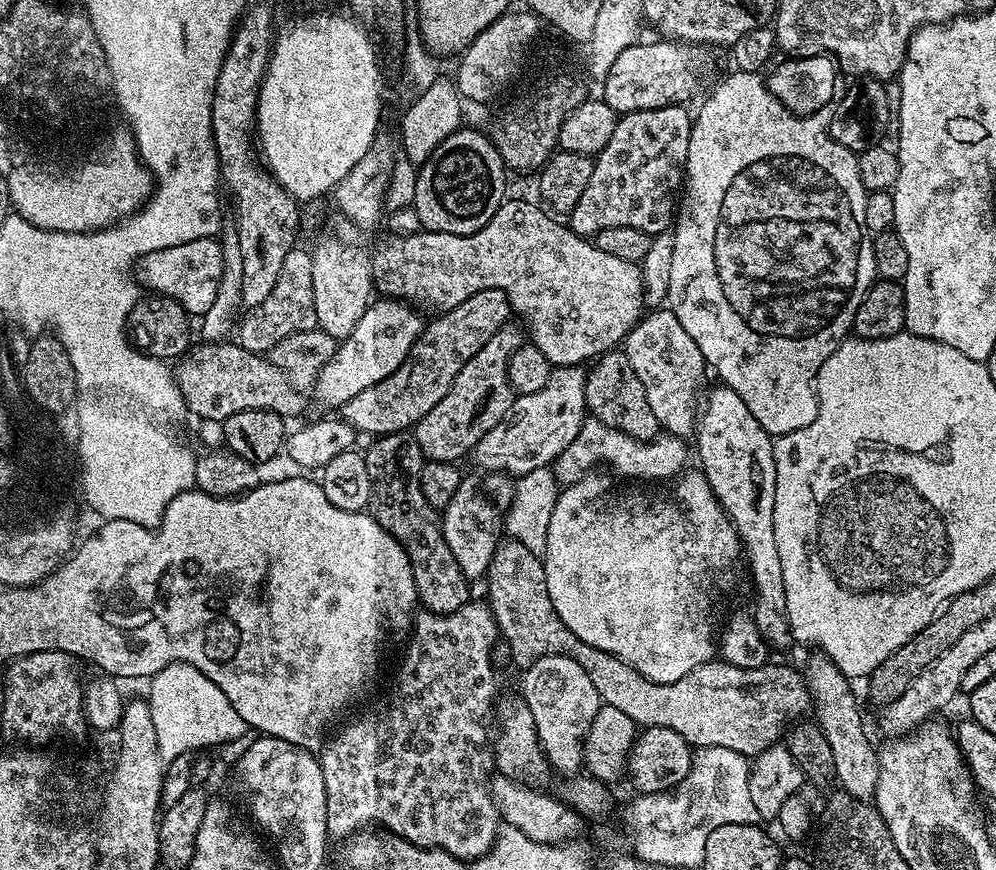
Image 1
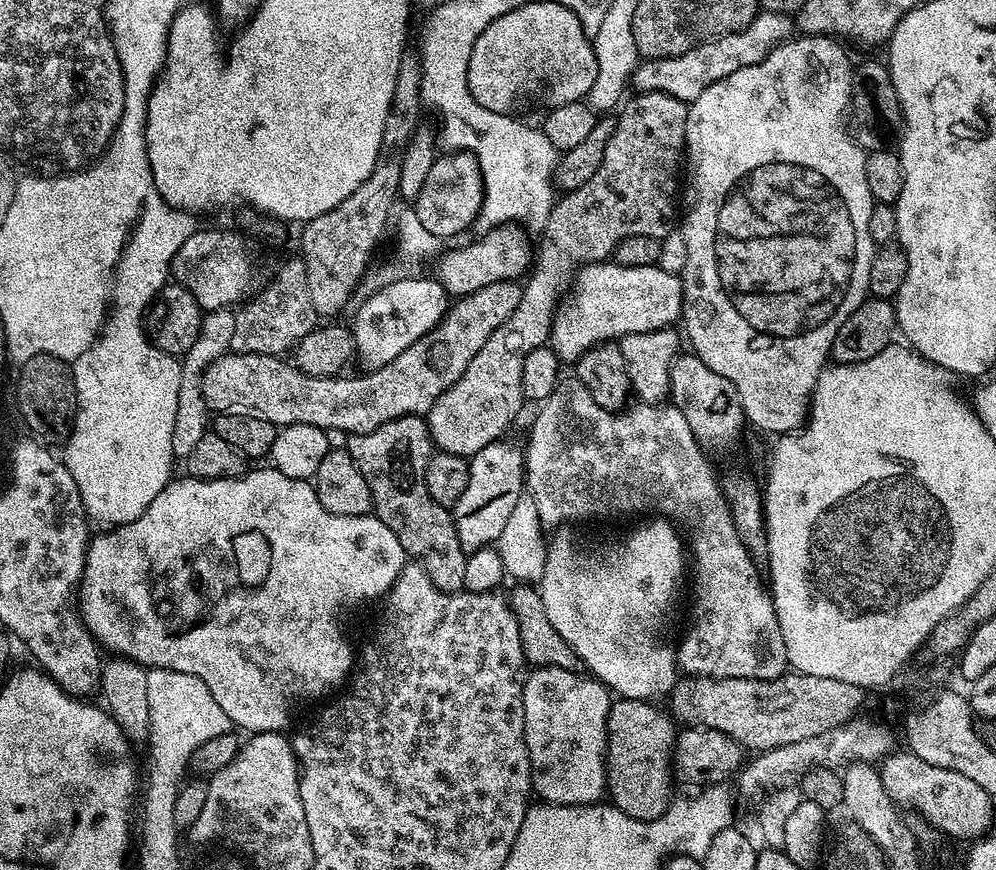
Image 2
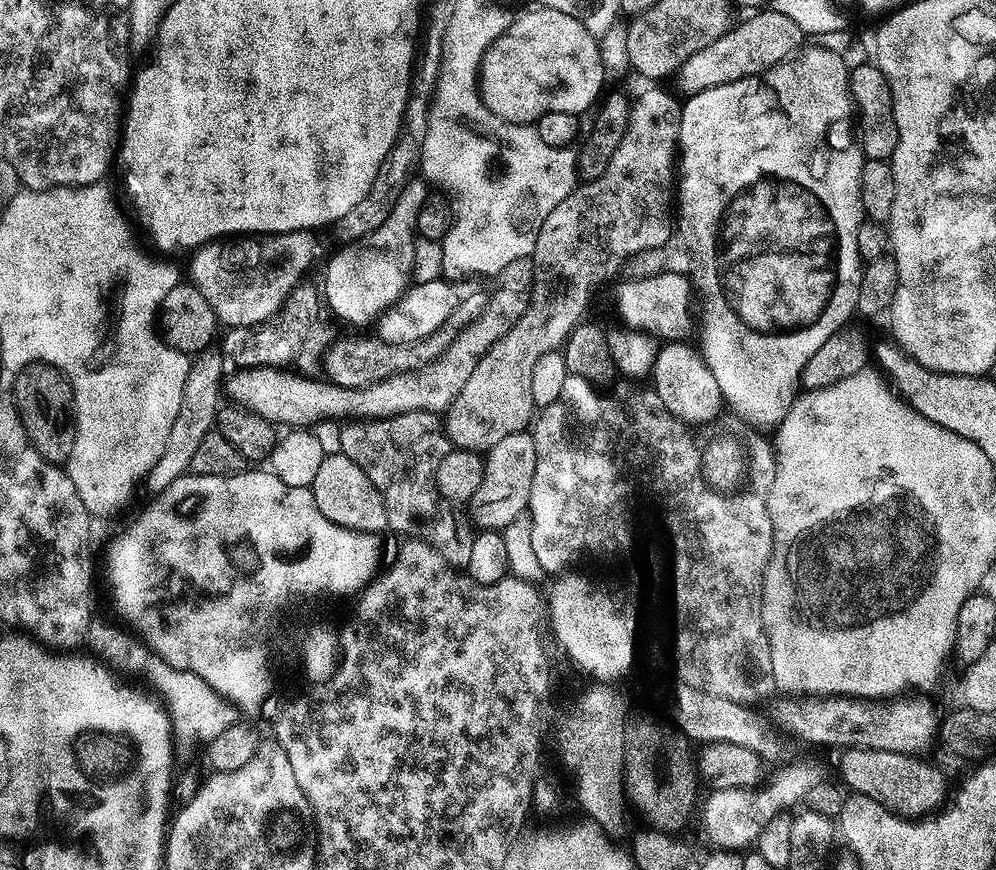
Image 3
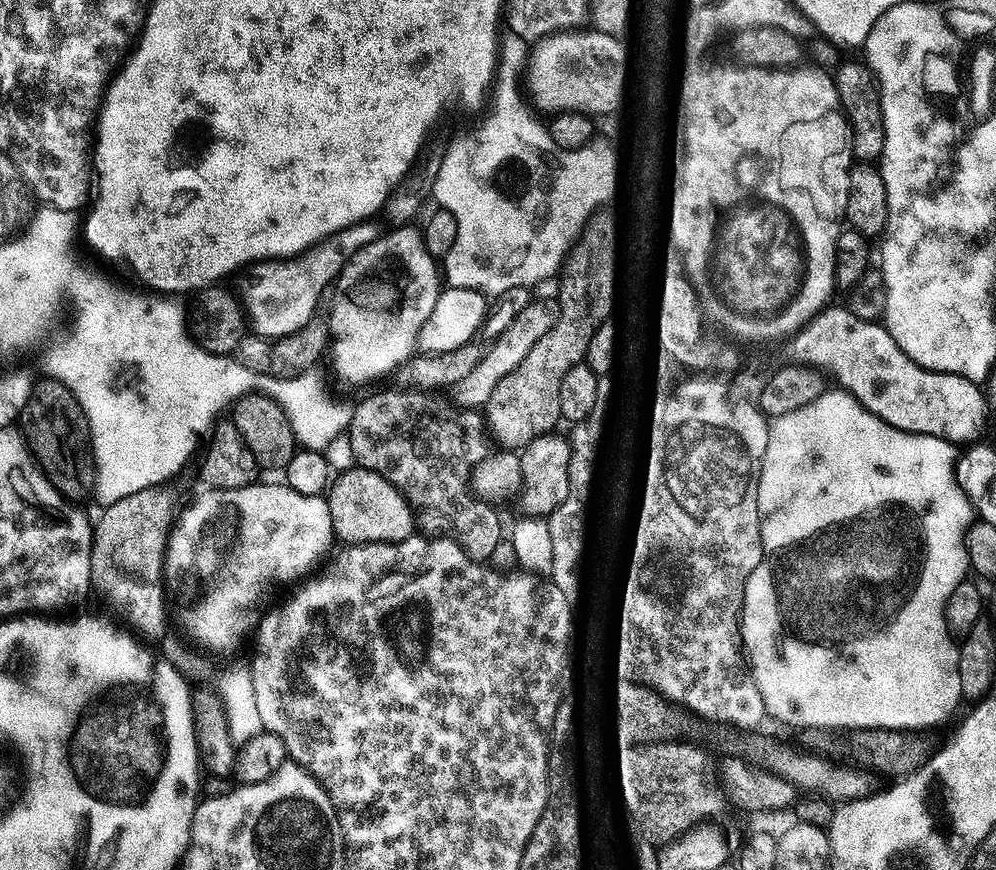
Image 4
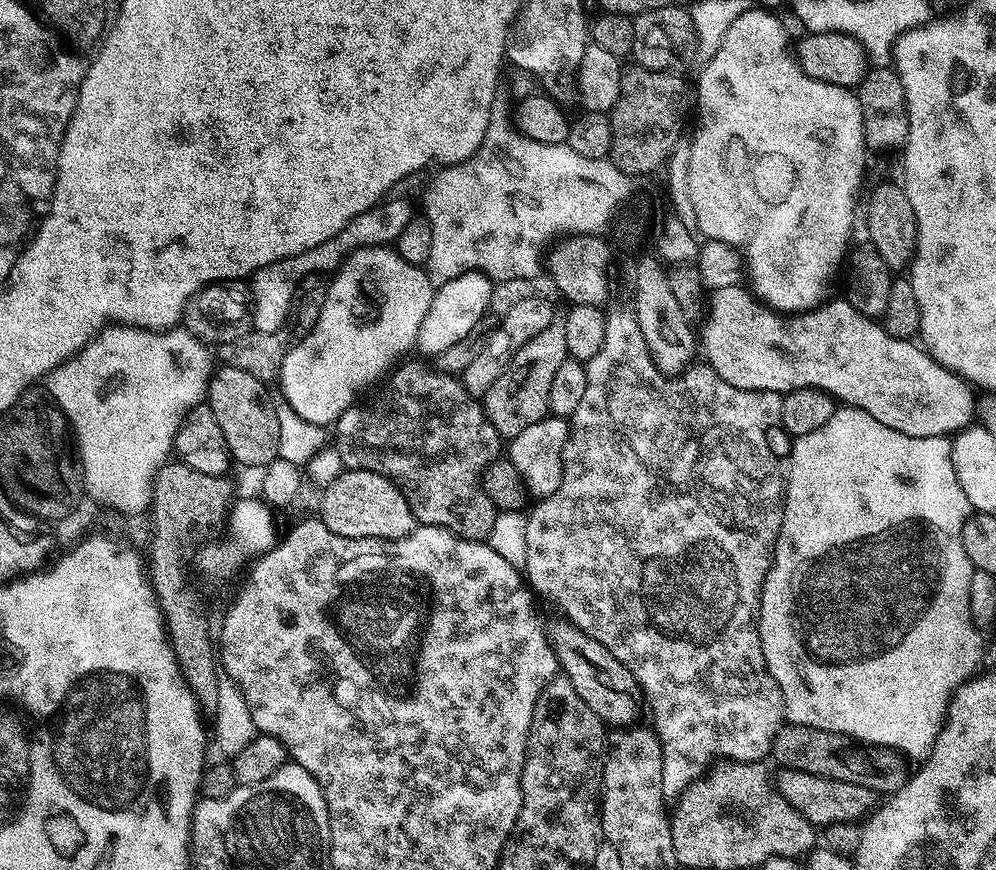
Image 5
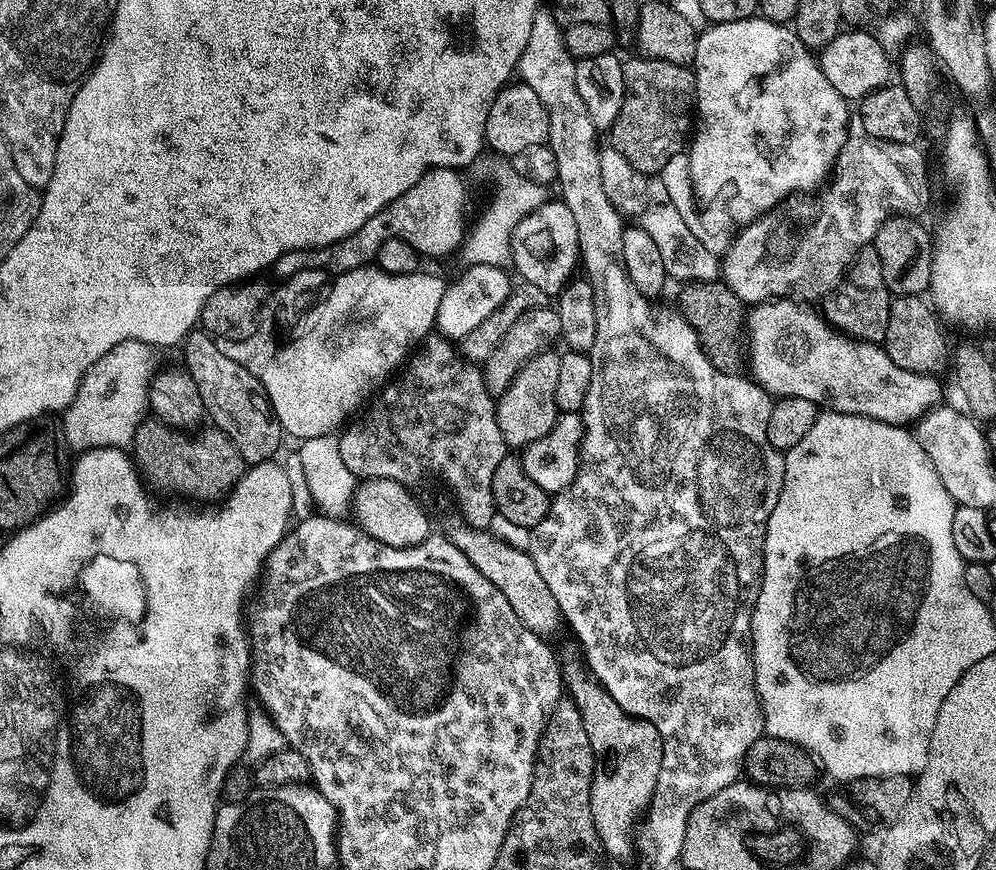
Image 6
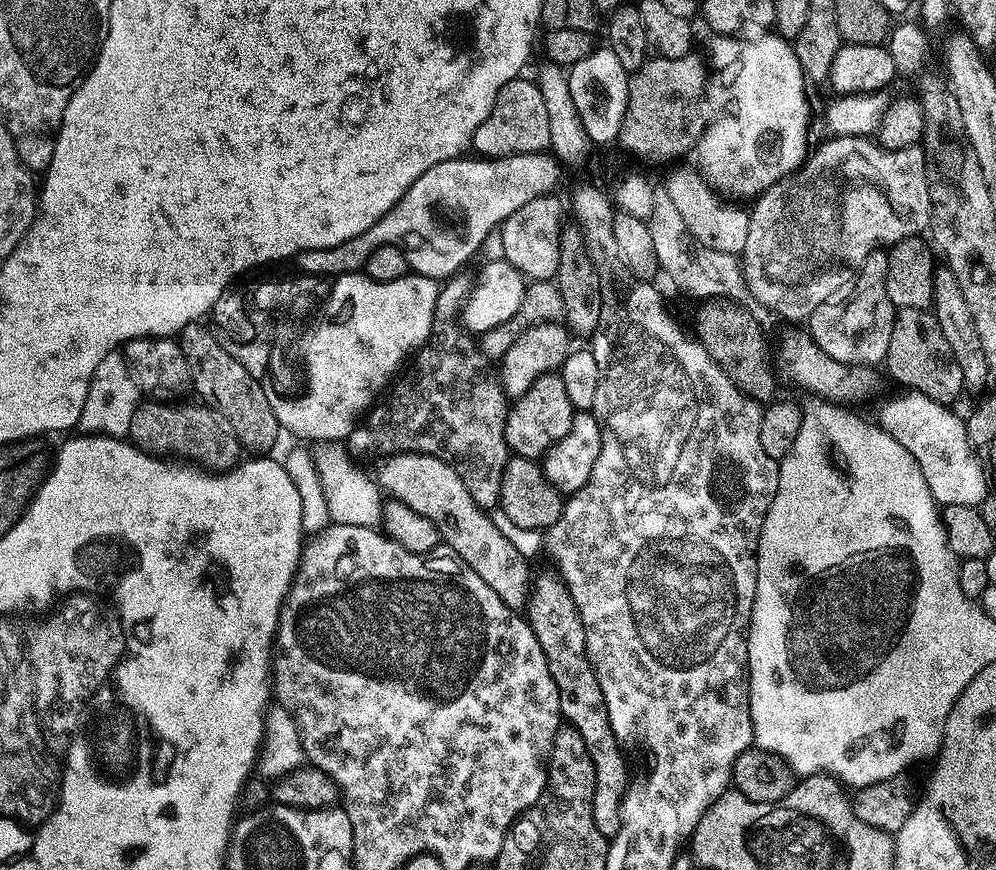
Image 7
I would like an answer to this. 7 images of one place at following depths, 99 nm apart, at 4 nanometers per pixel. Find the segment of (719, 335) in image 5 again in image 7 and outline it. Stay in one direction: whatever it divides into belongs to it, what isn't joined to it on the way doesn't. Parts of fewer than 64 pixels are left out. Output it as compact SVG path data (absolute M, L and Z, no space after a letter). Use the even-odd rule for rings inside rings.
M788 326L781 334L780 341L777 344L775 341L774 356L774 368L779 379L797 384L804 394L811 394L841 406L852 406L855 400L864 400L872 392L872 380L864 373L867 371L863 367L843 364L841 360L826 354L826 350L822 350L822 346L818 346L816 339L803 327Z

